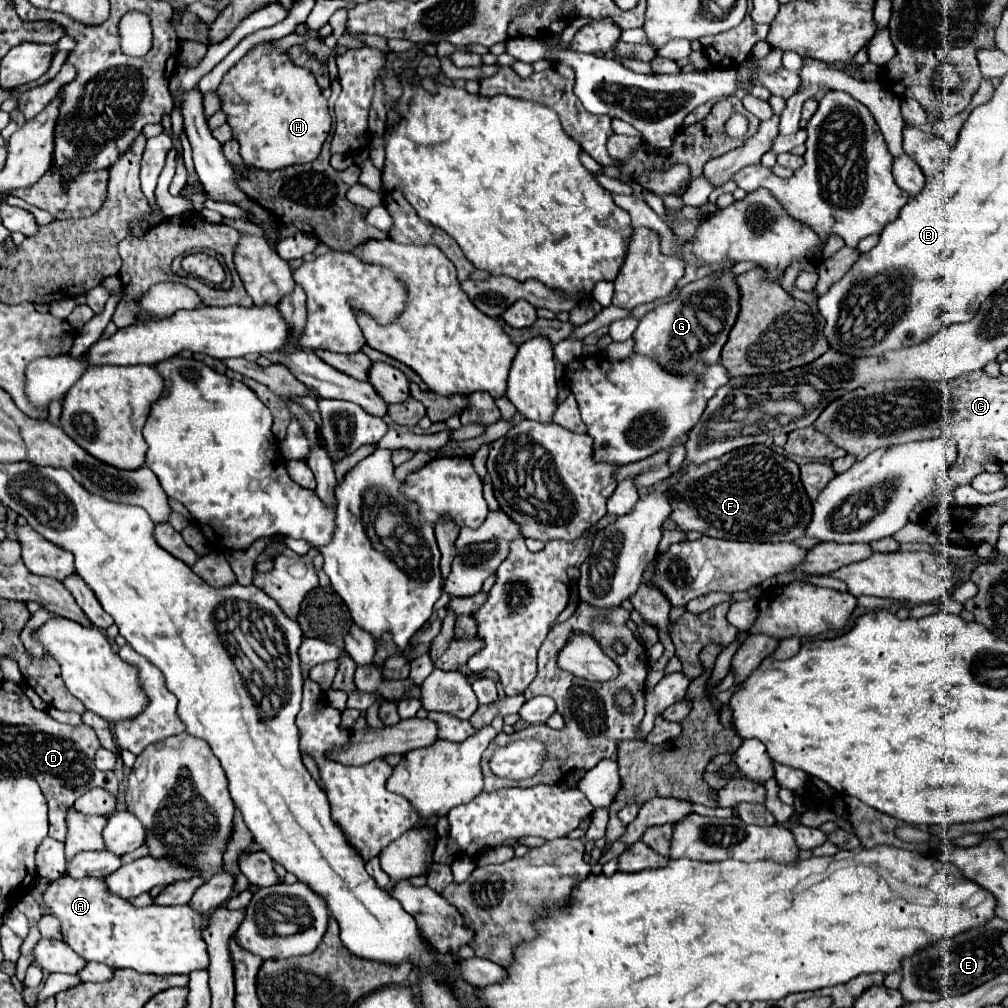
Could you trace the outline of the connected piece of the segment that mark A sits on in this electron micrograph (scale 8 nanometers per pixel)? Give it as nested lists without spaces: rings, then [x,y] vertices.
[[[69,875],[51,881],[43,897],[53,915],[61,919],[65,943],[71,943],[71,949],[79,951],[87,961],[155,975],[189,975],[209,965],[207,945],[201,935],[209,921],[207,915],[191,909],[191,905],[149,905],[139,909],[121,897],[111,897],[111,893],[103,889],[103,879],[73,879]]]

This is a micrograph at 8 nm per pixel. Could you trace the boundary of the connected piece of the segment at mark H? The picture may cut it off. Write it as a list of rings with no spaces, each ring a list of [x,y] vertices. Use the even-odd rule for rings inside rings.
[[[271,41],[259,43],[247,51],[247,55],[237,61],[223,77],[219,89],[221,111],[227,115],[227,123],[231,125],[235,141],[241,145],[239,155],[243,163],[259,171],[277,171],[289,165],[311,163],[319,155],[329,131],[331,131],[331,117],[327,99],[321,95],[321,89],[309,69],[297,67],[289,59],[289,51],[279,51],[271,45]]]

